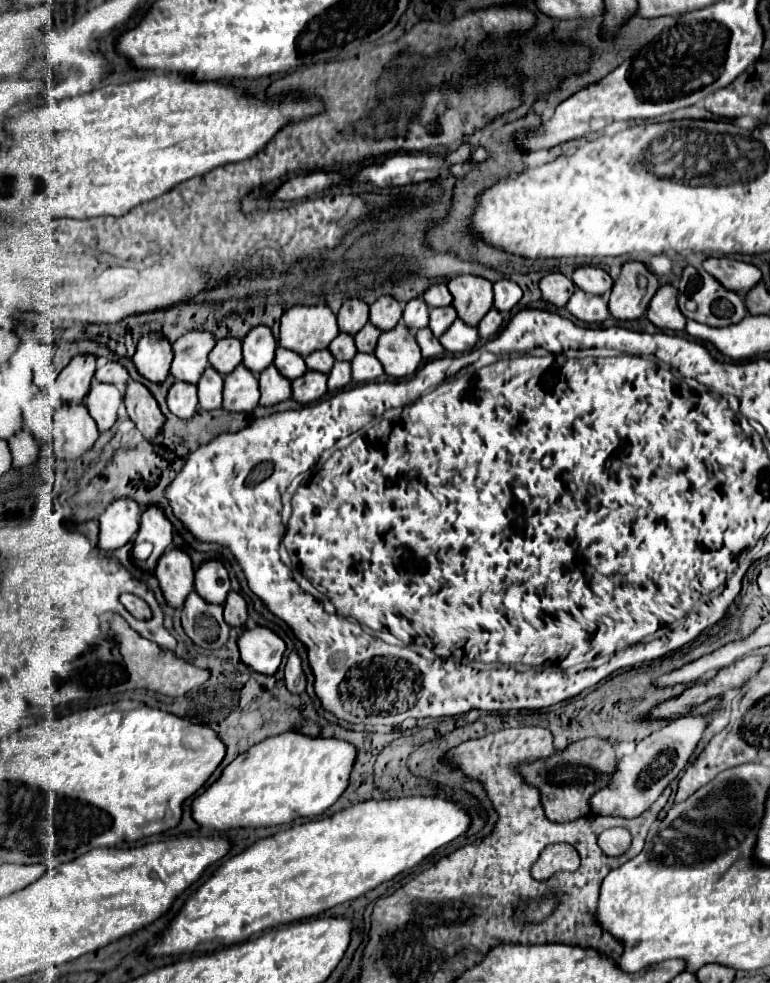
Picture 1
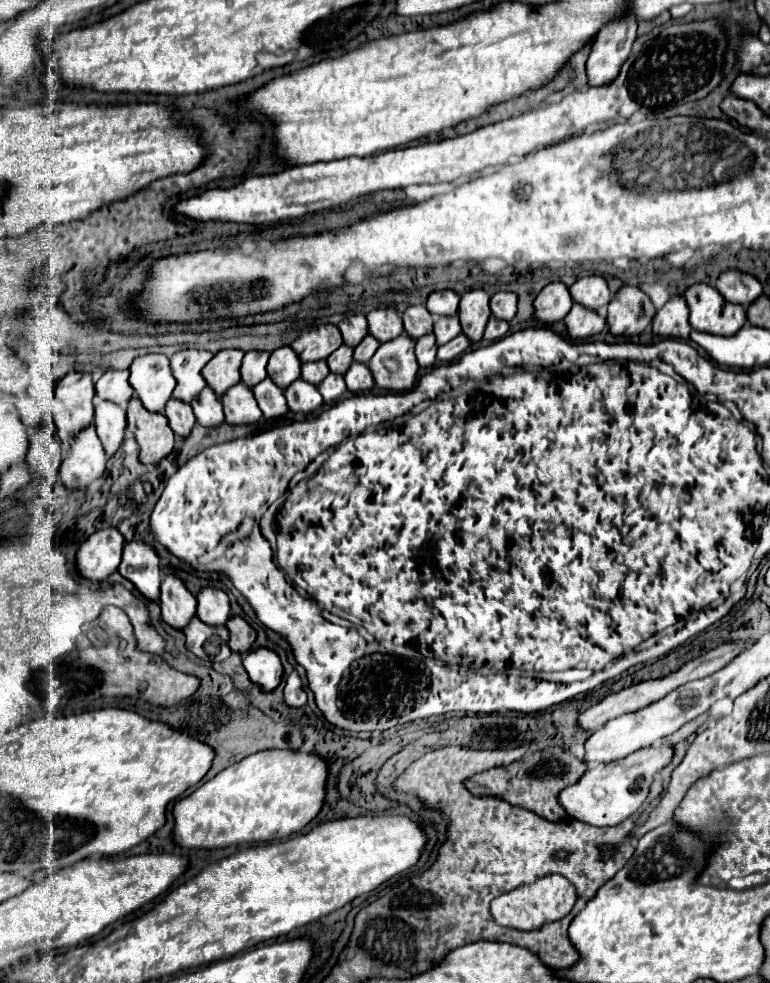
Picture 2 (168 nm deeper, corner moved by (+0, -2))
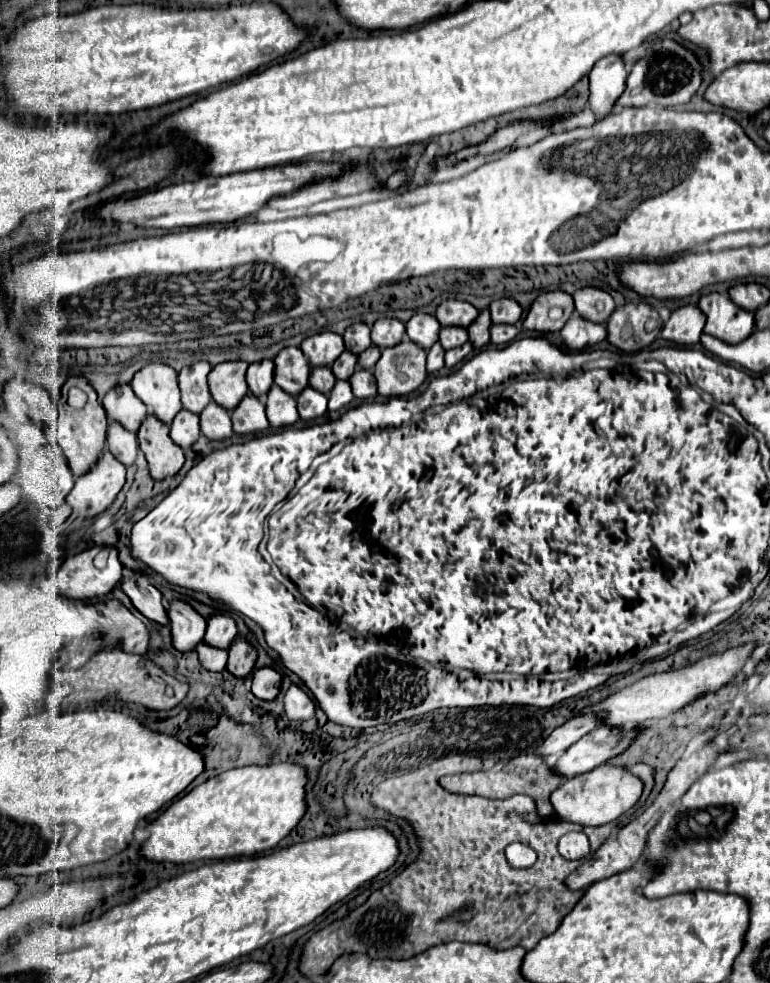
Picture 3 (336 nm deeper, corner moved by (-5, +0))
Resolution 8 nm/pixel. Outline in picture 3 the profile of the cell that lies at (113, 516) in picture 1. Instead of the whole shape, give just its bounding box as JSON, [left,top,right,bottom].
[57,546,123,600]

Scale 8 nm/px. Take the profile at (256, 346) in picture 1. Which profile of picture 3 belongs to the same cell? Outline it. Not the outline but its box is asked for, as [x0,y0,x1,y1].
[247,360,275,396]

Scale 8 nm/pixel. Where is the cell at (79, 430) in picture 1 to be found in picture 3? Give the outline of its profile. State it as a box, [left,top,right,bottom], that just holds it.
[67,448,125,518]

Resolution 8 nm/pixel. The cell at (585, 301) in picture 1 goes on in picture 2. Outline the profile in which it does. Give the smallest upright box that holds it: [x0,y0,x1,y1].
[564,304,606,338]

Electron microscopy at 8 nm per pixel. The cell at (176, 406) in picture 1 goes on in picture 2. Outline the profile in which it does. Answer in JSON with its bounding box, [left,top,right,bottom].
[164,398,196,438]

